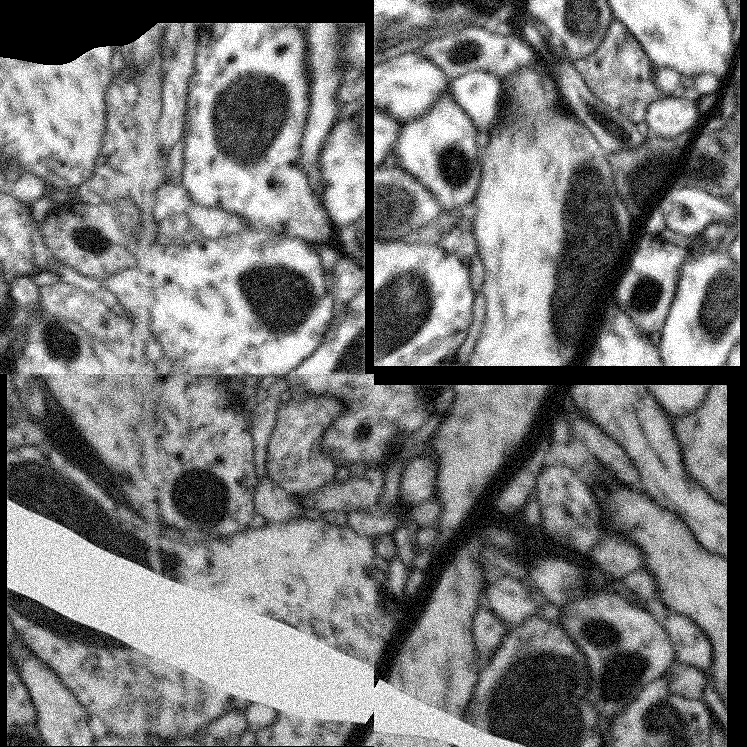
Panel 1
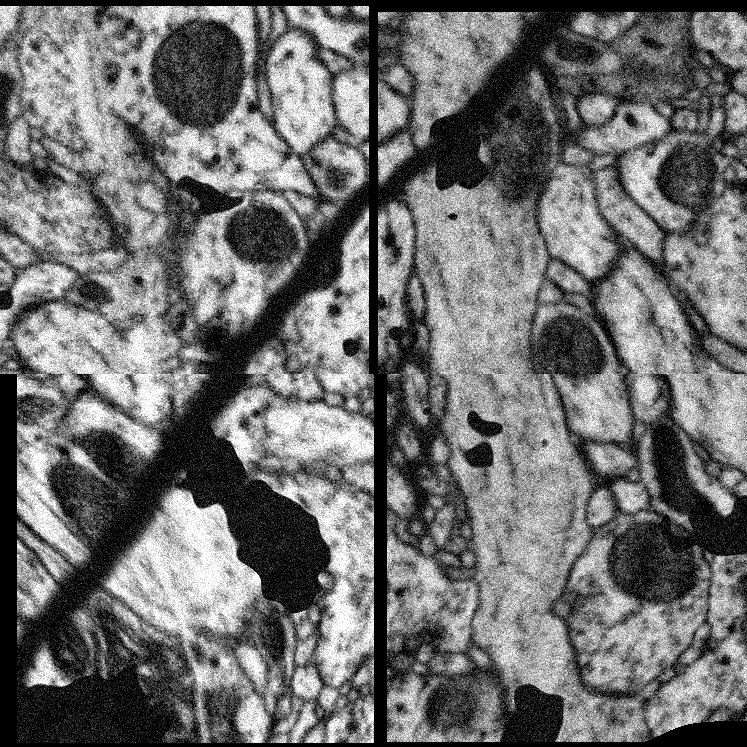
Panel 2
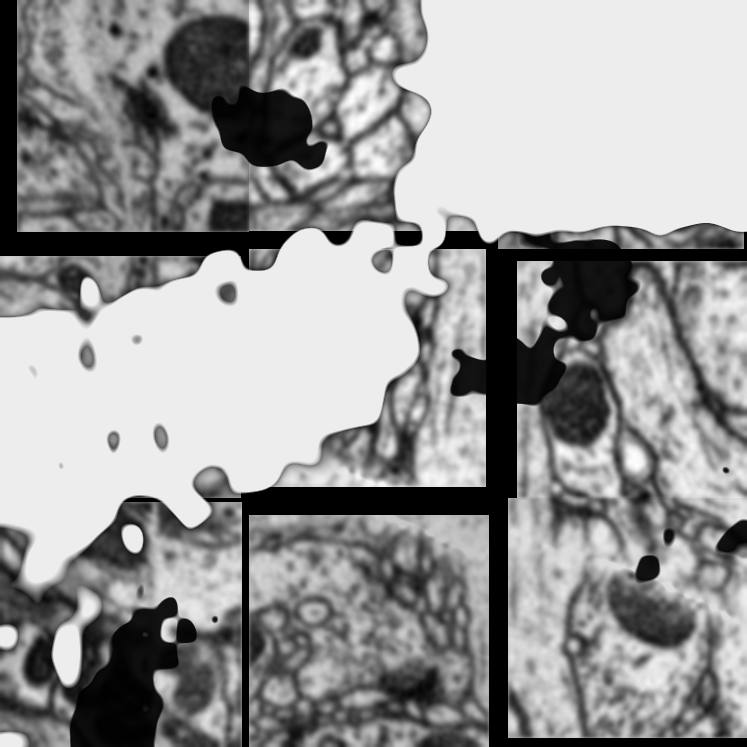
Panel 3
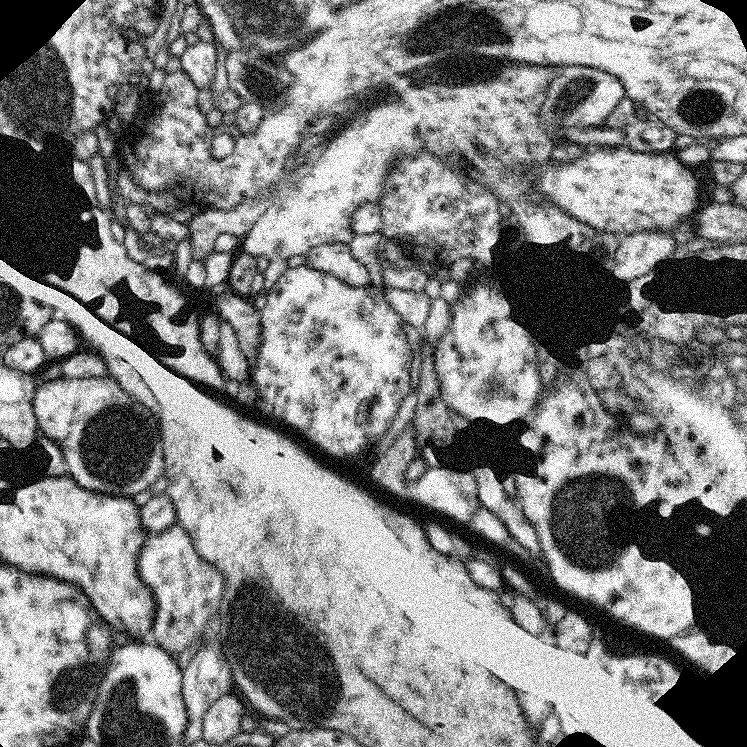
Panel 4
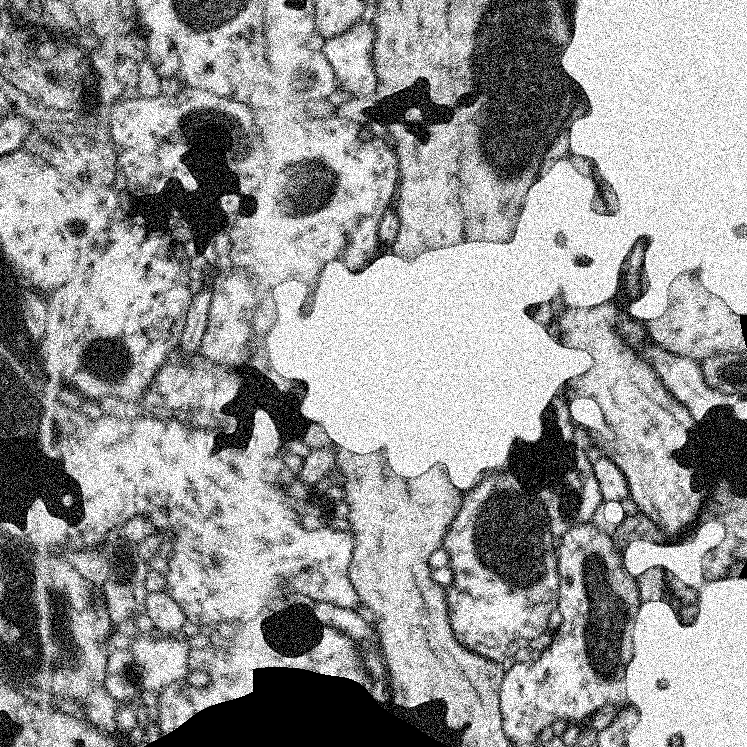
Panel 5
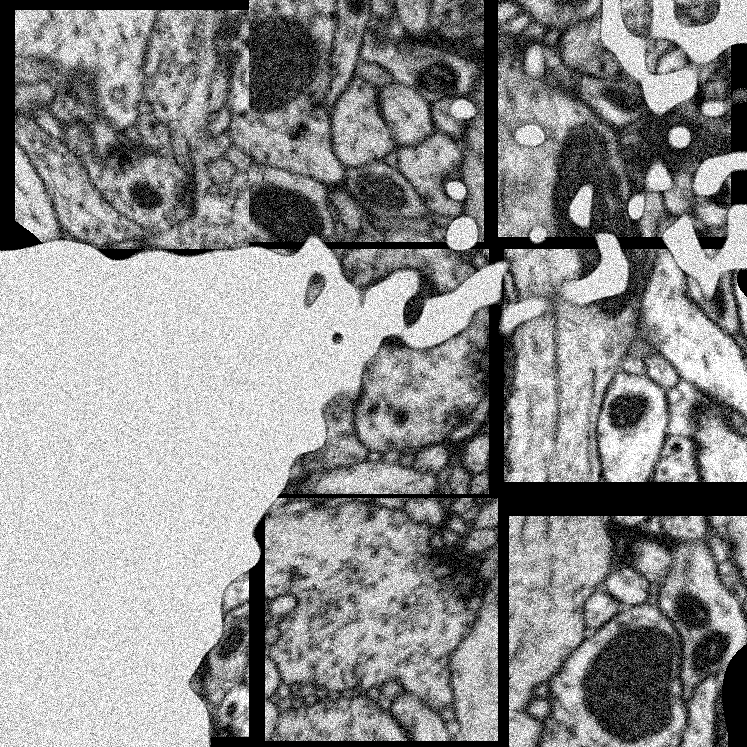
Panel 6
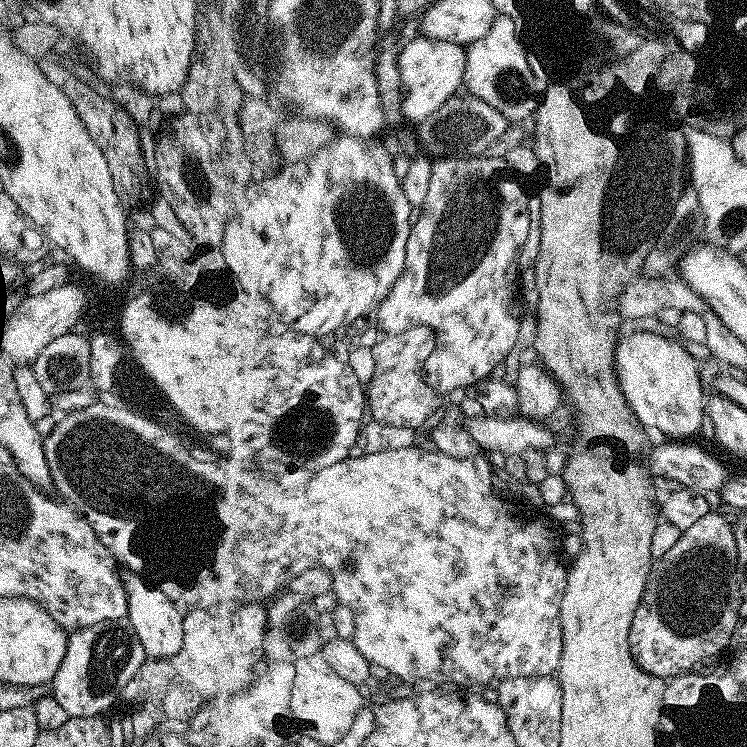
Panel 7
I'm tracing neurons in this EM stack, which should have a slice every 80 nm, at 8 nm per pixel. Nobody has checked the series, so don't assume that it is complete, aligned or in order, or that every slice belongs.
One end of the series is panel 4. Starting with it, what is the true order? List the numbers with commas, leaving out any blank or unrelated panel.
4, 3, 2, 5, 6, 1, 7

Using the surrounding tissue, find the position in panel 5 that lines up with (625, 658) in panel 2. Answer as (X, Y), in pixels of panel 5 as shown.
(490, 630)

